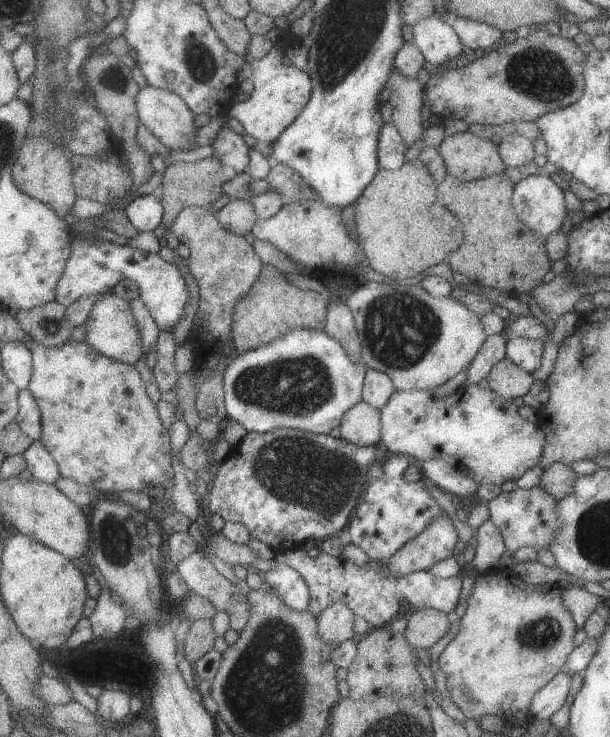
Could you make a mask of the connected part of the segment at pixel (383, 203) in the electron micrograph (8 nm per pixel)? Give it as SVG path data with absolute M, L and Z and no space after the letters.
M418 159L406 160L399 169L380 169L353 203L357 242L375 272L392 280L412 278L439 262L445 262L441 256L446 257L447 252L451 253L461 245L464 238L462 225L443 208L436 186Z

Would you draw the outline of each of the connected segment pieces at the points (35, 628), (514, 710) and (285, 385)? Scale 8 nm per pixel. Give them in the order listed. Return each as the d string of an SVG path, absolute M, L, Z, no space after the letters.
M23 533L13 534L6 542L2 556L1 594L7 610L13 615L23 634L40 648L59 648L63 644L66 645L79 620L84 617L89 588L83 572L70 559L58 550Z
M501 567L497 570L486 571L476 577L473 589L469 594L465 603L465 613L459 620L459 630L455 634L455 638L443 648L439 658L437 658L437 669L447 676L446 689L449 694L450 701L454 703L465 716L466 719L479 719L482 715L496 715L501 720L509 720L513 717L523 716L525 719L529 717L528 705L530 704L533 694L539 691L547 682L550 682L566 664L567 656L574 650L572 639L576 632L570 613L564 608L562 603L562 586L555 583L545 583L539 585L526 584L517 575L515 575L510 567Z
M293 328L270 344L239 352L224 375L226 412L229 419L239 422L247 431L267 433L283 428L329 435L331 430L341 427L347 410L362 401L366 372L364 364L354 361L346 353L344 344L329 335L327 330Z

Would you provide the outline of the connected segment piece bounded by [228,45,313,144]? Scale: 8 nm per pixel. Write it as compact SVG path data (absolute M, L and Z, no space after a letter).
M276 45L271 52L255 64L254 90L250 98L243 103L231 106L228 116L237 119L253 139L260 144L275 144L289 126L296 122L312 98L313 84L308 73L287 66L281 60L283 50Z

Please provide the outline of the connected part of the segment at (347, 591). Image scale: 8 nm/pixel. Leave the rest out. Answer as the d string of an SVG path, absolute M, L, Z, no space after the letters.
M299 548L294 550L280 551L278 552L273 561L291 566L296 569L305 578L308 583L310 594L312 595L312 602L309 611L313 613L317 618L322 614L322 611L333 605L335 602L344 603L345 606L351 610L354 616L357 616L367 622L368 626L381 629L385 628L389 624L393 623L398 618L406 616L404 607L401 606L402 599L405 599L407 607L413 609L434 609L438 612L447 615L451 610L454 610L458 604L459 594L461 592L461 578L454 576L452 578L439 578L430 574L429 571L416 571L407 574L405 577L385 577L384 567L381 561L371 561L365 567L354 566L354 563L346 562L343 556L335 558L327 552L323 552L321 556L312 558L311 552L305 552Z

